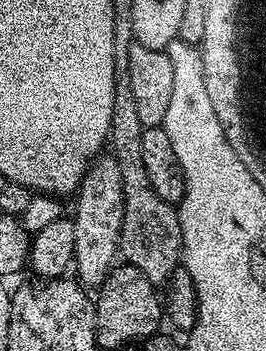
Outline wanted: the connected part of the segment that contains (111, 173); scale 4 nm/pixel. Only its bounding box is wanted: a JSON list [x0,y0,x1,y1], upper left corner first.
[73,154,123,287]

